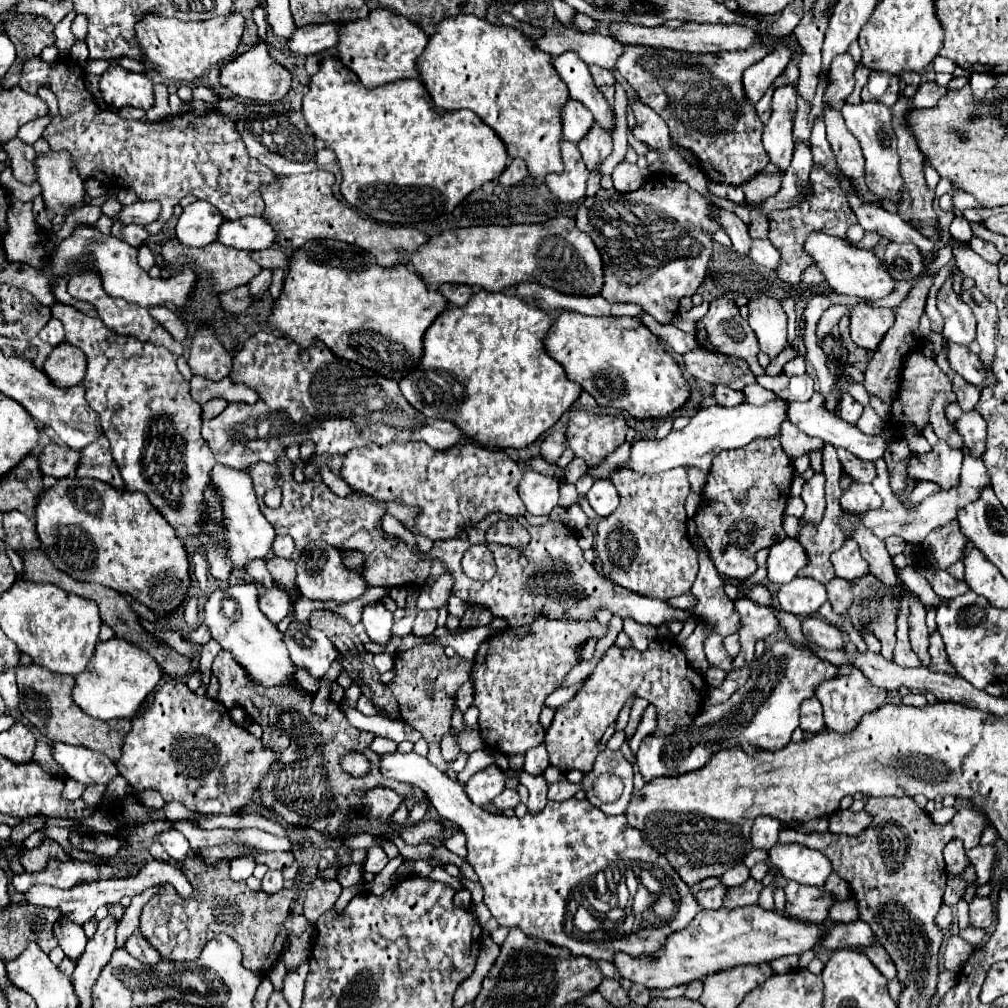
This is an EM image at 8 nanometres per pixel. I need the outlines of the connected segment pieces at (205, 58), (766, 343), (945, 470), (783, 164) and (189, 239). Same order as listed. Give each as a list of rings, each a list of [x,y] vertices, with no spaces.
[[[147,14],[143,20],[139,20],[139,24],[135,24],[135,38],[143,50],[143,60],[151,62],[161,78],[195,82],[205,70],[233,56],[243,28],[245,20],[241,14],[219,16],[205,22],[181,22],[177,18],[159,18],[157,14]]]
[[[755,294],[749,300],[749,326],[771,360],[787,346],[787,314],[775,298]]]
[[[939,440],[939,444],[933,446],[931,454],[913,456],[911,476],[919,478],[919,480],[937,482],[943,490],[947,490],[947,488],[955,486],[959,480],[961,460],[963,460],[961,450],[951,448],[949,444]]]
[[[779,86],[779,90],[773,92],[771,108],[773,114],[763,130],[763,146],[771,158],[771,164],[783,172],[791,164],[793,154],[791,128],[797,108],[797,90],[791,90],[791,86]]]
[[[193,202],[183,208],[183,214],[177,222],[177,240],[183,246],[201,248],[217,238],[217,228],[223,222],[223,216],[209,202]]]

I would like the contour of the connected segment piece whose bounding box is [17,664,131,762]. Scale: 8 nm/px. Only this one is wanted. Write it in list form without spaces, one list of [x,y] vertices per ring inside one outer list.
[[[37,664],[17,666],[17,686],[19,686],[19,710],[21,714],[37,728],[45,738],[53,742],[65,742],[75,746],[85,746],[109,756],[113,762],[121,756],[123,738],[131,728],[131,720],[95,720],[87,716],[79,706],[71,700],[71,688],[75,684],[73,676],[67,674],[53,674]]]

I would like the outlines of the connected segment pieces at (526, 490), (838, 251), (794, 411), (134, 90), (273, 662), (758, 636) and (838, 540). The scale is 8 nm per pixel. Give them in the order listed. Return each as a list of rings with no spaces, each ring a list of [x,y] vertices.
[[[527,470],[519,484],[519,496],[527,506],[527,512],[535,516],[549,514],[559,500],[559,482],[557,478]]]
[[[815,232],[815,234],[809,234],[809,238],[805,242],[805,250],[807,250],[807,254],[811,254],[813,264],[825,276],[825,282],[837,294],[857,296],[863,300],[879,300],[879,298],[891,294],[895,288],[895,280],[889,276],[883,262],[871,250],[853,246],[847,238],[831,238],[829,234]]]
[[[815,392],[813,398],[807,400],[807,402],[789,402],[789,400],[783,400],[783,402],[787,402],[787,418],[789,418],[789,422],[795,424],[807,436],[819,436],[821,440],[831,442],[833,446],[847,448],[851,454],[855,454],[857,458],[867,460],[867,462],[873,462],[873,460],[877,460],[877,458],[883,456],[883,452],[885,452],[883,438],[881,436],[867,436],[859,428],[855,428],[853,424],[847,424],[839,416],[827,412],[823,396],[819,392]]]
[[[111,64],[101,74],[99,88],[103,100],[115,108],[135,106],[149,110],[153,104],[153,82],[145,74],[129,72],[117,64]]]
[[[253,582],[235,584],[225,590],[217,590],[209,596],[205,604],[205,622],[209,624],[211,636],[229,650],[235,660],[247,670],[249,678],[261,686],[289,686],[301,690],[295,680],[295,666],[289,658],[287,648],[283,646],[283,634],[271,624],[265,614],[259,610],[257,586]]]
[[[749,598],[735,600],[735,612],[739,614],[739,638],[741,638],[741,652],[733,660],[729,672],[735,672],[743,666],[751,664],[755,642],[765,640],[777,634],[779,630],[779,616],[771,606],[759,606]]]
[[[825,444],[823,448],[823,472],[825,472],[825,478],[827,478],[827,484],[825,484],[825,500],[827,500],[827,508],[825,508],[825,514],[823,514],[823,522],[819,526],[811,526],[811,524],[805,524],[801,528],[801,534],[799,534],[799,542],[803,544],[803,548],[807,550],[807,566],[803,570],[799,570],[797,576],[807,576],[807,578],[813,578],[821,584],[827,584],[833,576],[835,576],[835,570],[829,562],[829,554],[833,550],[837,550],[843,542],[845,542],[845,536],[841,534],[841,530],[837,528],[837,520],[841,516],[841,508],[839,508],[839,494],[841,494],[841,486],[839,486],[839,478],[841,478],[841,464],[837,460],[837,454],[835,454],[835,448],[831,444]]]

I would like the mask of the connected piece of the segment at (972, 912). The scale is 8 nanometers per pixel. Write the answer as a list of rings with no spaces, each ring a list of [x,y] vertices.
[[[973,898],[969,904],[969,926],[973,928],[989,928],[993,920],[993,906],[989,898]]]

